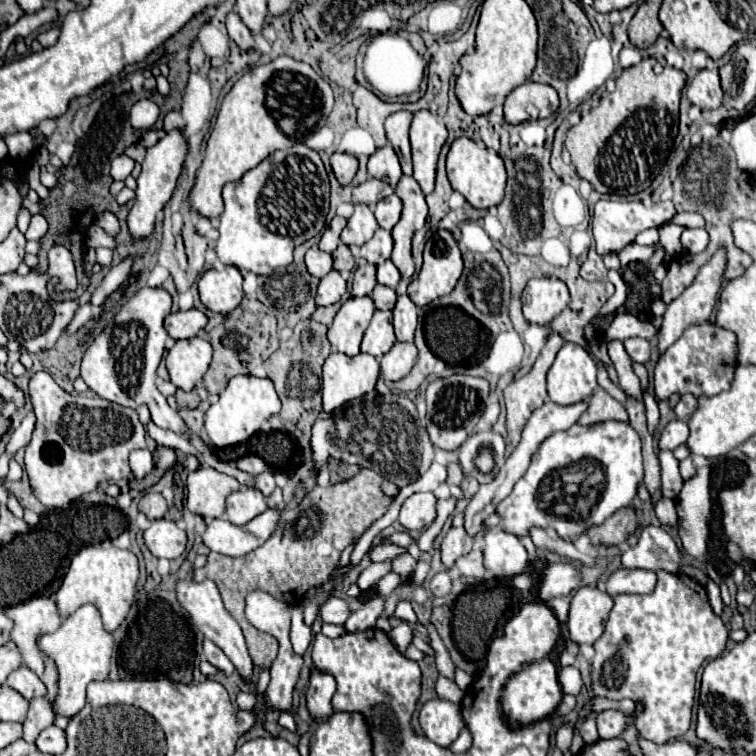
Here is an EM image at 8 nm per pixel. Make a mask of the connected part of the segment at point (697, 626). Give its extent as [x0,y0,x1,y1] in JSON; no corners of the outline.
[593,572,729,744]

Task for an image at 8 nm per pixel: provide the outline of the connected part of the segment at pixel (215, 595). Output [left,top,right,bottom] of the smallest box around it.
[177,578,253,680]

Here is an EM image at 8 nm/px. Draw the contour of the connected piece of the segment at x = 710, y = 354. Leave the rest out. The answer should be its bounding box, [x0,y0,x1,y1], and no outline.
[653,320,737,400]

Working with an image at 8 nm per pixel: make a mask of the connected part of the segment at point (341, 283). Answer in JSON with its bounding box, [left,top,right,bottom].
[315,270,347,306]

